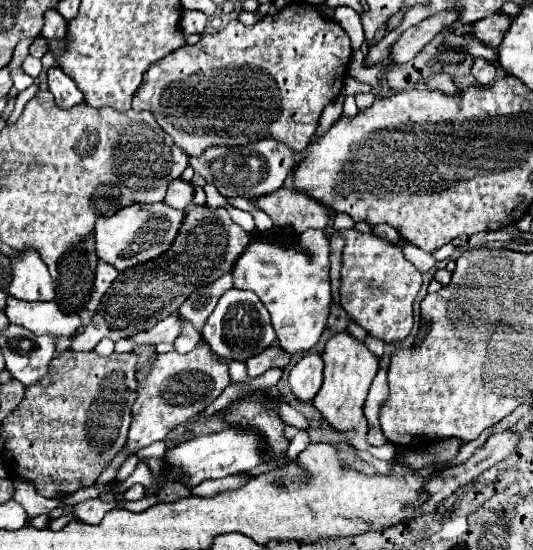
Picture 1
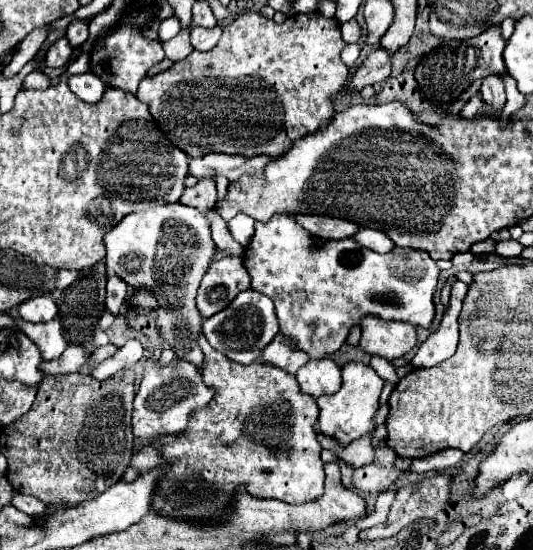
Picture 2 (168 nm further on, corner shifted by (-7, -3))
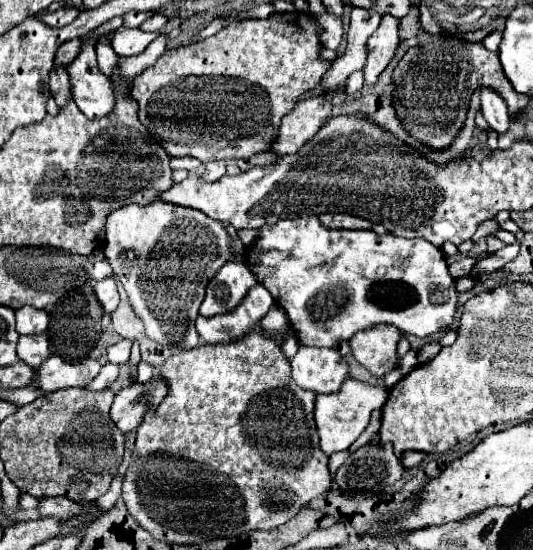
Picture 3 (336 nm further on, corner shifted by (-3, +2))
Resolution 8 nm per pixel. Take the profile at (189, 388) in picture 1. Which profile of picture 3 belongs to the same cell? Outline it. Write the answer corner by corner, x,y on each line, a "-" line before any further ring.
135,382
133,386
127,386
115,394
109,416
115,426
125,434
129,430
135,430
141,424
145,410
149,406
157,406
161,398
165,398
165,382

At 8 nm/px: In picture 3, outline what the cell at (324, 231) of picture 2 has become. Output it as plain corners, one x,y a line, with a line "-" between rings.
321,214
319,216
325,226
345,228
345,230
369,230
373,224
365,218
357,218
351,214

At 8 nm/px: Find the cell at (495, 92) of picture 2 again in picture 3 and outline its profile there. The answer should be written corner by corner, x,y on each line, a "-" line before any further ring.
481,90
481,114
497,134
507,132
509,116
505,102
501,102
501,96
495,90

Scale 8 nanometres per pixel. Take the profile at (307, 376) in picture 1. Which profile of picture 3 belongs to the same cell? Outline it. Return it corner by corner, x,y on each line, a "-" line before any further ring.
301,346
291,358
293,380
313,392
337,392
349,378
349,364
335,348

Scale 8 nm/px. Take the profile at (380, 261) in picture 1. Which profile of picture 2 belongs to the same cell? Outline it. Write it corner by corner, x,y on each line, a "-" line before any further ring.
379,315
361,319
361,349
385,359
397,359
409,353
417,343
417,327
405,321
389,321

